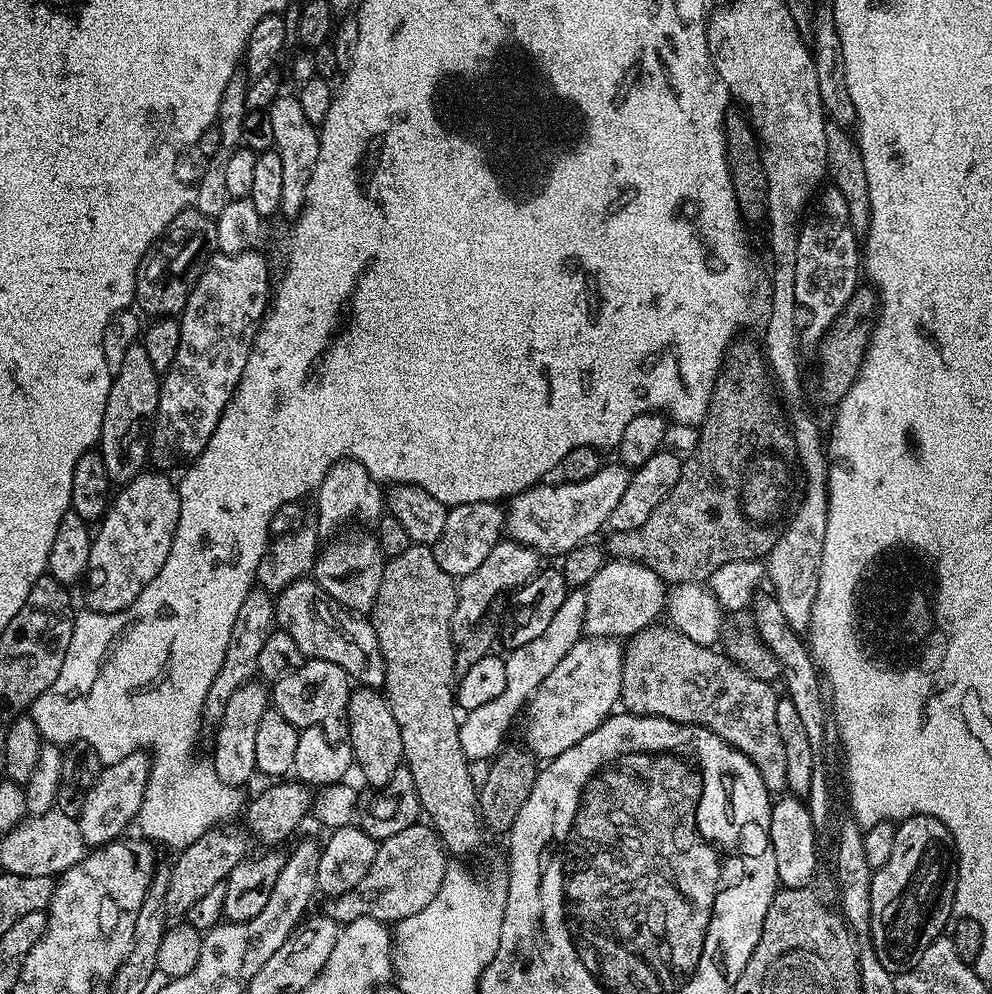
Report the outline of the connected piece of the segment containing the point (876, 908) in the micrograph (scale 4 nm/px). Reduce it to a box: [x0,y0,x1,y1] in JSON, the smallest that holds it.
[870,816,956,974]

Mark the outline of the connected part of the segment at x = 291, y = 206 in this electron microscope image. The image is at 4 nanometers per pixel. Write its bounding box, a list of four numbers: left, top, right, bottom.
[266,94,322,218]

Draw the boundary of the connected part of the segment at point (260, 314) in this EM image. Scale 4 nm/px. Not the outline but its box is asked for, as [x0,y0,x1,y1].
[150,251,270,470]

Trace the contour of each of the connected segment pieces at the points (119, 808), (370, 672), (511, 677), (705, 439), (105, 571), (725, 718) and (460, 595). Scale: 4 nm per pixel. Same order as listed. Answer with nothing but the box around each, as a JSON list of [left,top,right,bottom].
[[78,750,152,845],[274,578,383,689],[460,590,586,762],[607,339,798,585],[82,470,180,612],[624,626,788,793],[452,538,542,634]]

